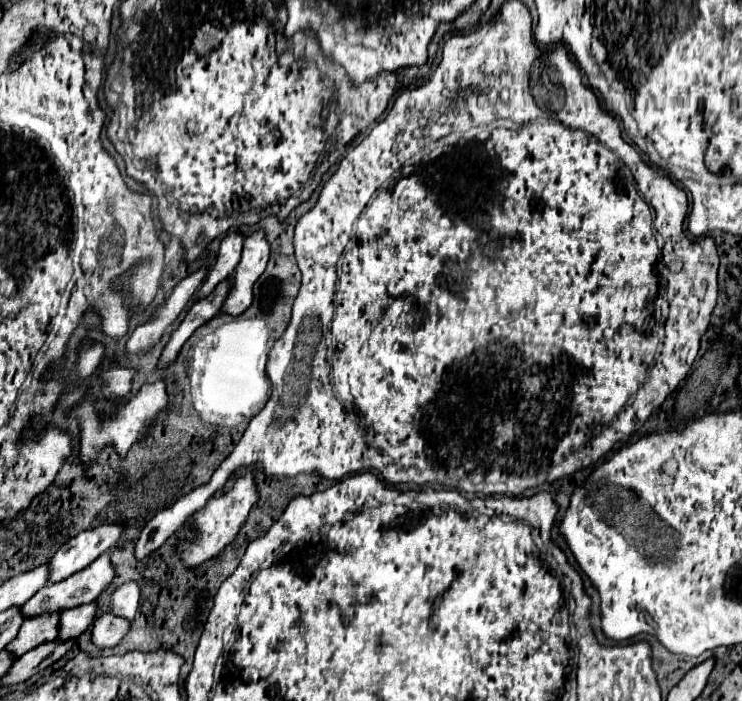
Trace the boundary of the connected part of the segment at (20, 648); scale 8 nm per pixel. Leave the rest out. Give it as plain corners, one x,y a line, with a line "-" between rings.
59,613
27,619
21,625
17,639
13,639
13,643
9,643
9,647
5,647
5,651
9,651
17,659
23,653
39,647
41,643
53,641
57,637
57,619
59,619

